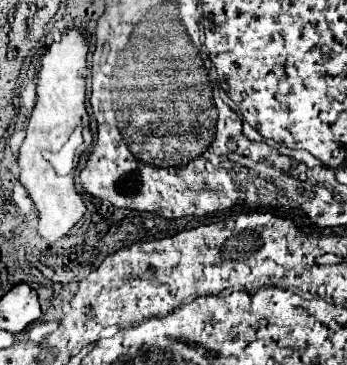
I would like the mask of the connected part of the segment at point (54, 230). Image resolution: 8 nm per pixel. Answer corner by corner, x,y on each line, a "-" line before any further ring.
68,29
62,41
52,43
50,49
44,53
40,67
38,67
38,81
36,81
36,105
32,109
26,139
20,145
18,167
20,167
20,183
26,187
28,197
34,201
36,209
40,211
38,221
38,235
46,243
56,243
84,217
86,205
74,187
74,175
60,177
54,173
52,165
44,159
44,151
58,151
76,127
88,129
88,113
86,113
86,53
88,45
78,29

